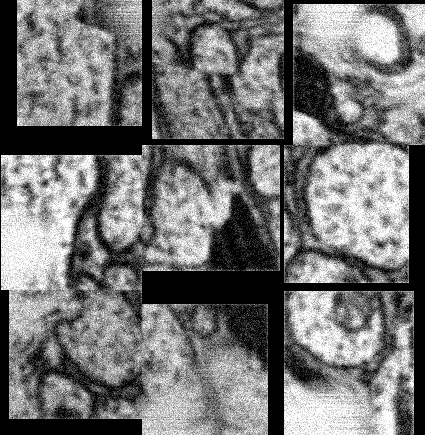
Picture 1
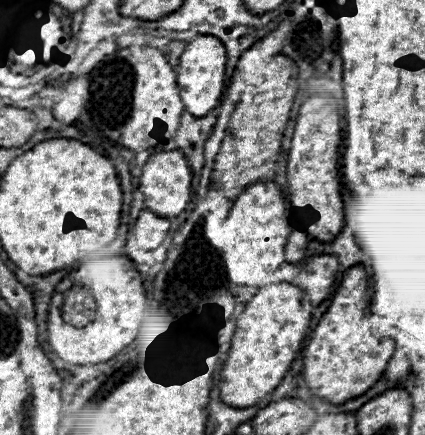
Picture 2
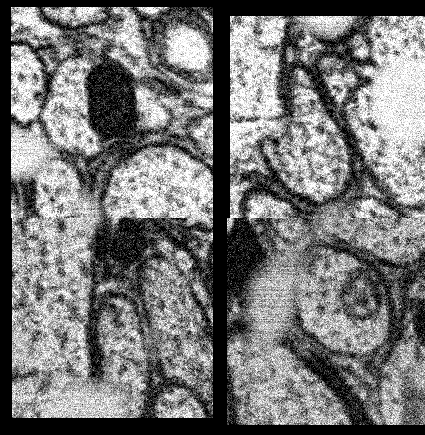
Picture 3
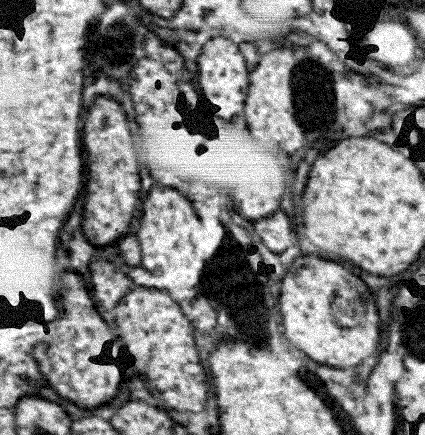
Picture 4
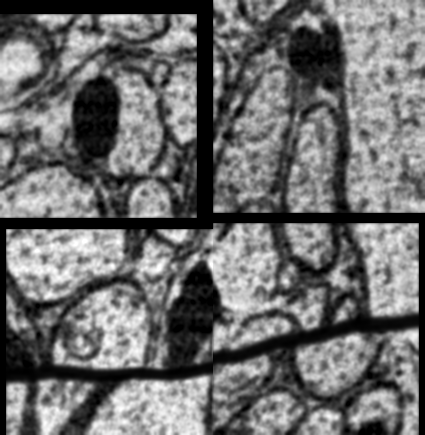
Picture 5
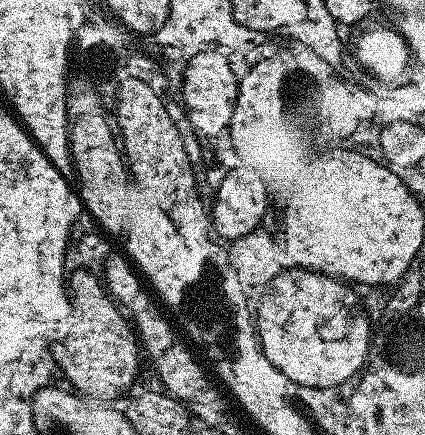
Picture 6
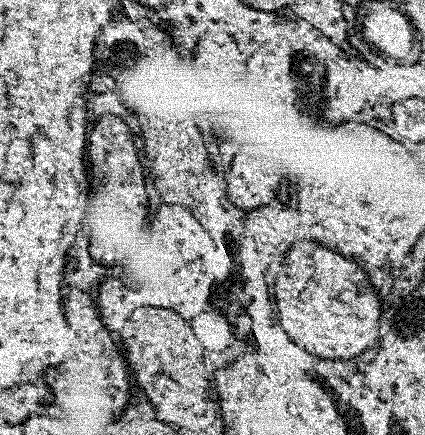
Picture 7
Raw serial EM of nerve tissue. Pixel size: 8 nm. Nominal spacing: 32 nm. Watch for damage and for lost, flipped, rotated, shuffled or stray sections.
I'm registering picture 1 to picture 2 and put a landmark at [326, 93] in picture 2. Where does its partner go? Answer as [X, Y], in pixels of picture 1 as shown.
[133, 77]

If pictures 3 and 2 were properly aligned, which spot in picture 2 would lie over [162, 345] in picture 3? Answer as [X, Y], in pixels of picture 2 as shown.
[273, 145]

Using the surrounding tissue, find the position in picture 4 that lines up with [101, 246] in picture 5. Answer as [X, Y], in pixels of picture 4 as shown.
[329, 221]

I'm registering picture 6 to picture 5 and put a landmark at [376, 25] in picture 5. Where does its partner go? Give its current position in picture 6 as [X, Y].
[25, 42]

